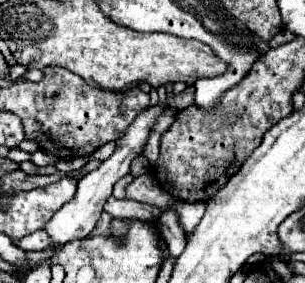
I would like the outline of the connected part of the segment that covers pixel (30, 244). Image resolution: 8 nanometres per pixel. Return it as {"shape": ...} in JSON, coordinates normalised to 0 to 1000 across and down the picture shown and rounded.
{"shape":[[[141,809],[134,816],[115,816],[115,823],[102,823],[102,830],[89,830],[82,845],[75,845],[75,859],[69,866],[56,866],[62,880],[89,880],[89,887],[102,887],[102,880],[148,880],[161,859],[154,859],[161,845],[148,837],[148,823],[141,823]]]}

